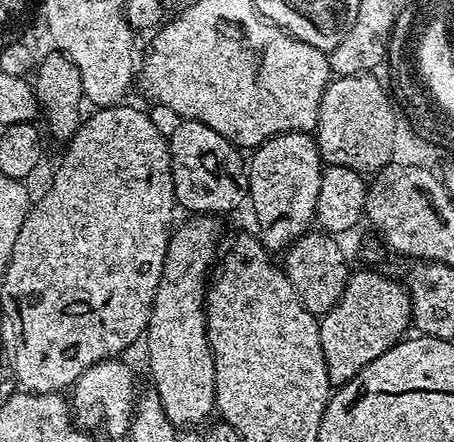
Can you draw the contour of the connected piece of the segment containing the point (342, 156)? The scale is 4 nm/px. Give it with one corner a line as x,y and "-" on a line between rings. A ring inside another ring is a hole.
369,73
367,75
355,75
354,77
336,77
329,82
328,88
324,91
324,96
320,102
320,112
318,113
318,121
316,122
316,130
314,138
318,149
320,150
321,160
330,167
345,167
346,169
354,169
361,173
375,173
381,167
389,166
393,162
394,156
392,154
396,151
396,115
398,119
398,111
394,106
394,100
386,90
385,84
376,80
375,74

